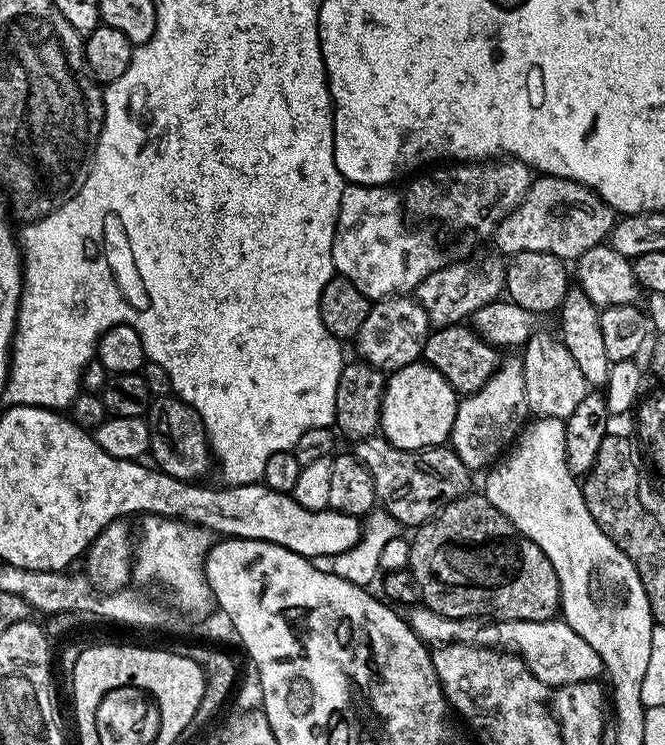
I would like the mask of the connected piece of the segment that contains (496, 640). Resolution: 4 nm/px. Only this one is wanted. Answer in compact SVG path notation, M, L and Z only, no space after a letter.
M412 606L407 609L406 619L408 625L414 630L414 634L429 646L439 646L442 644L475 644L478 648L495 648L512 655L520 657L525 666L538 678L538 682L548 685L549 689L561 688L563 684L573 684L574 682L586 682L587 680L600 680L604 672L602 658L598 658L598 650L586 642L563 618L547 620L546 622L530 622L529 620L498 620L489 622L484 618L473 618L471 620L455 620L446 618L434 610L423 606Z

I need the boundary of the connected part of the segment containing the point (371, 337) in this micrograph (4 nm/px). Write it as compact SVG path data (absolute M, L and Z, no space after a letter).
M411 295L390 296L377 300L369 307L362 330L354 337L355 355L385 374L398 371L402 366L417 363L423 357L430 325L426 310Z

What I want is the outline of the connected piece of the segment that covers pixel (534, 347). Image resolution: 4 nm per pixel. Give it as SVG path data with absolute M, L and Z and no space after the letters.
M533 331L532 336L522 345L524 377L526 378L526 402L533 417L558 418L567 421L570 414L578 407L578 402L590 391L582 370L574 363L570 350L566 350L559 335Z

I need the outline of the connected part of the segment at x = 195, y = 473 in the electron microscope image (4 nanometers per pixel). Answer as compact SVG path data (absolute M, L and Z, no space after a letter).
M173 394L155 397L148 408L146 419L150 430L148 450L151 463L176 480L196 482L204 478L200 476L207 474L208 467L213 467L214 457L212 447L208 444L208 431L198 413L186 401Z

